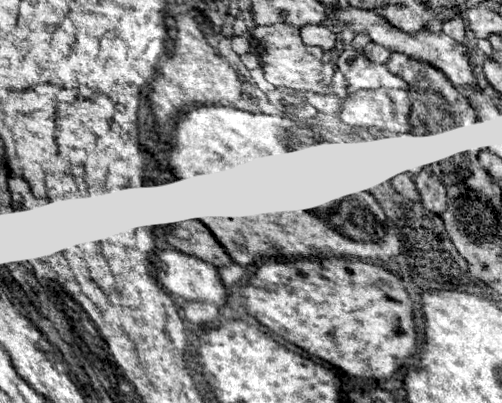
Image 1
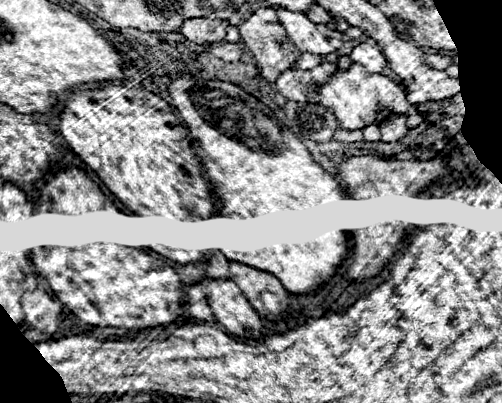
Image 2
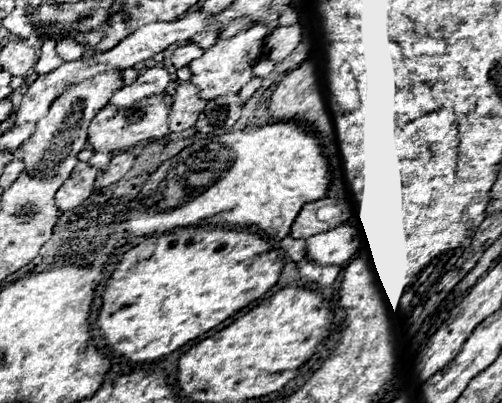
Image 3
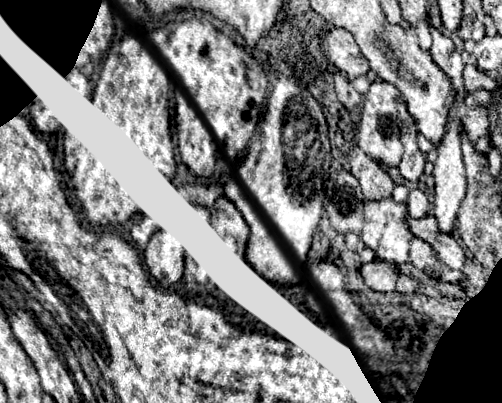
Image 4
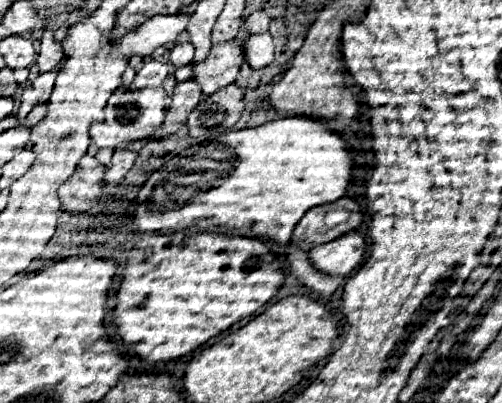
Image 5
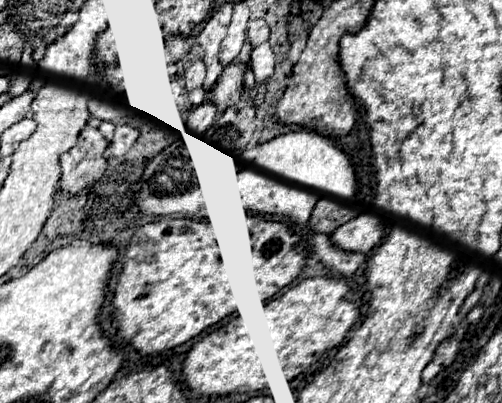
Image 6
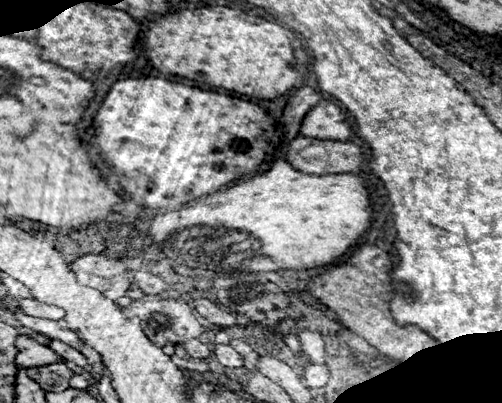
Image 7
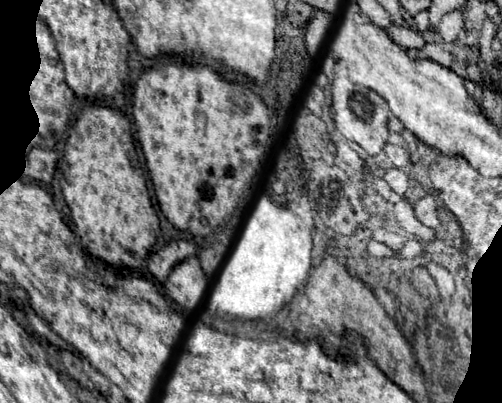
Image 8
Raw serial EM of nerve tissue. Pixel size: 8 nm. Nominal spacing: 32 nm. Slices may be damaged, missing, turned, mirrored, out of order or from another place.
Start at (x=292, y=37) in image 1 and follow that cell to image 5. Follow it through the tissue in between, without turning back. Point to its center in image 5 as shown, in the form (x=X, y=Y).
(x=221, y=68)

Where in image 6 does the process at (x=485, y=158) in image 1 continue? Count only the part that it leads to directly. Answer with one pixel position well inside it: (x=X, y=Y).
(x=10, y=140)

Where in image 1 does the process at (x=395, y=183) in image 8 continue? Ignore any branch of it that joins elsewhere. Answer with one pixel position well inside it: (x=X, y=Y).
(x=323, y=36)

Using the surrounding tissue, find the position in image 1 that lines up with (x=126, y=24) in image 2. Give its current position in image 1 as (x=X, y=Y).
(x=468, y=264)

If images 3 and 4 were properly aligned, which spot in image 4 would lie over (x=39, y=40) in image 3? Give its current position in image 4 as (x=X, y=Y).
(x=497, y=75)

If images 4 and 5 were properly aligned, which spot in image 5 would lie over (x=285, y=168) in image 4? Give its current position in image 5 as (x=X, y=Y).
(x=210, y=186)

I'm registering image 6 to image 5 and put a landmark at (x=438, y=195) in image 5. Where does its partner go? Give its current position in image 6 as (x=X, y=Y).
(x=436, y=216)

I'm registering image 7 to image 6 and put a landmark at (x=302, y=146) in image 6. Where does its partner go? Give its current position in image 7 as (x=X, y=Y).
(x=320, y=248)

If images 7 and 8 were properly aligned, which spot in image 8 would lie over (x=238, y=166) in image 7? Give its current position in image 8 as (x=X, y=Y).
(x=230, y=188)

